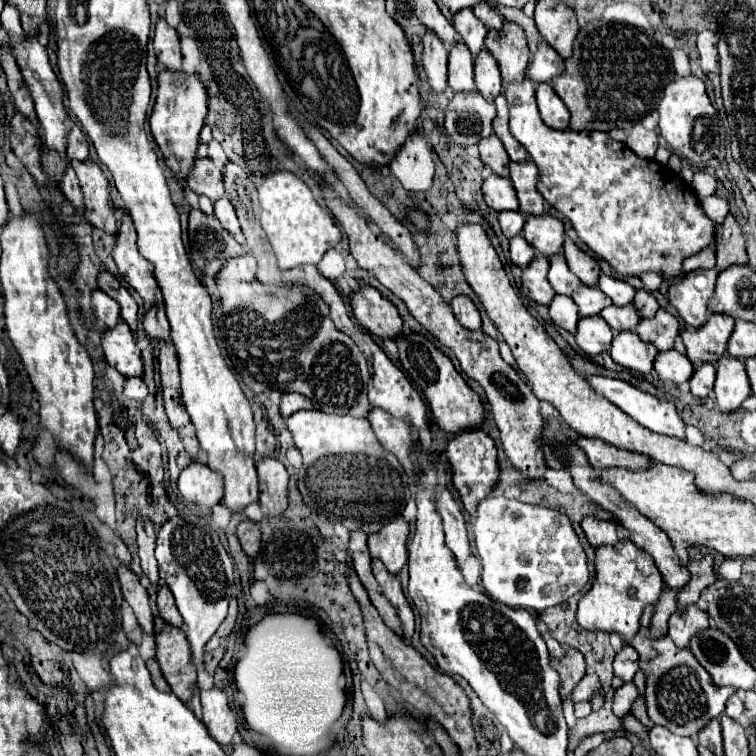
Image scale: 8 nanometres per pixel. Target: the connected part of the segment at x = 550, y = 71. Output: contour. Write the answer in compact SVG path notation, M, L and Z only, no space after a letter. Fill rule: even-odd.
M539 43L537 51L531 57L531 63L527 65L527 77L541 83L541 81L551 81L561 73L563 69L563 59L561 55L549 45L549 43Z

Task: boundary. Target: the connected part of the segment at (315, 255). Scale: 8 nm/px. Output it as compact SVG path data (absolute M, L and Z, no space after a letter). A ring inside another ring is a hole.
M271 173L257 191L261 203L261 227L273 245L281 269L293 269L305 263L317 265L325 251L333 249L341 241L341 231L335 225L331 213L313 199L311 189L293 173Z

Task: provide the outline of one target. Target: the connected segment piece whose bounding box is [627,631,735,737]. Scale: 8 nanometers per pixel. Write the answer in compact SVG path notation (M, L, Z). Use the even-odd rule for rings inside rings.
M637 631L627 643L639 653L641 671L645 673L647 713L653 723L667 727L675 735L695 737L703 725L725 711L725 701L735 693L735 689L717 687L689 649L677 647L669 637L651 639L645 631Z

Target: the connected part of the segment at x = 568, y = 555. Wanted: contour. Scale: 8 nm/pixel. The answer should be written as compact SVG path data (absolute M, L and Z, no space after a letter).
M491 495L477 507L473 531L481 559L481 583L493 599L509 607L543 611L589 585L585 551L569 519L553 509Z

